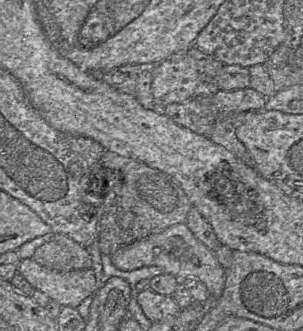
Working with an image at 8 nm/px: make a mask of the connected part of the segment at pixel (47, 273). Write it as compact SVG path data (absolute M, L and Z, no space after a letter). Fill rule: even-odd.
M28 258L21 260L18 274L35 290L42 291L62 306L77 308L84 299L97 292L92 268L57 272L38 264L33 258Z

